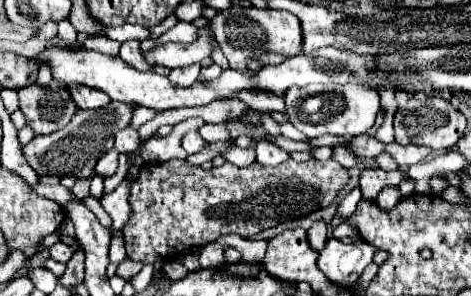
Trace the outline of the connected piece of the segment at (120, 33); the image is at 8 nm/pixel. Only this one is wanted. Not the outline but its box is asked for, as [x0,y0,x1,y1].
[104,24,150,42]

